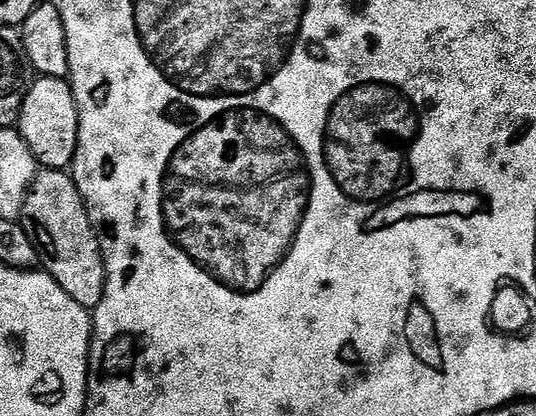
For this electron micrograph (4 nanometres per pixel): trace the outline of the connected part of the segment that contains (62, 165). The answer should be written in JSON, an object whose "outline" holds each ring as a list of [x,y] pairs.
{"outline":[[[39,76],[27,89],[17,127],[29,150],[33,150],[36,165],[43,168],[70,169],[75,161],[79,133],[79,111],[70,83],[66,79]]]}

